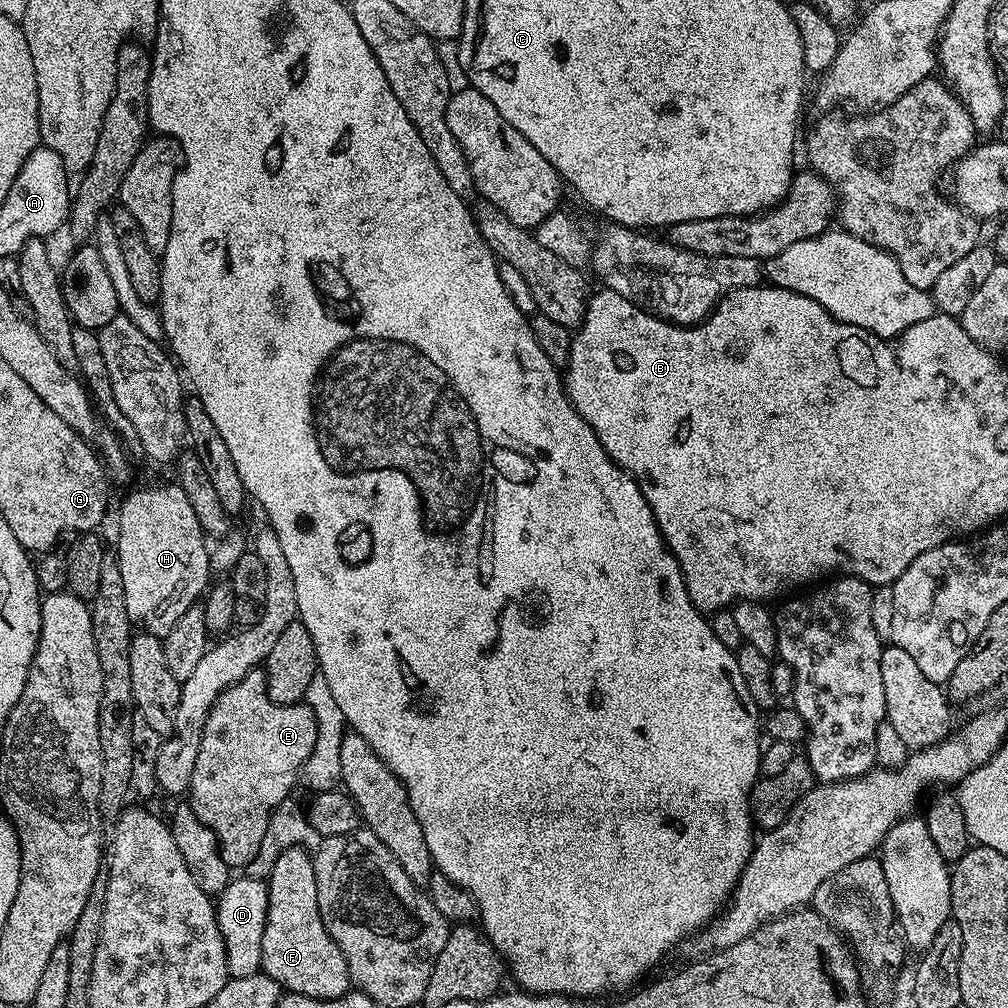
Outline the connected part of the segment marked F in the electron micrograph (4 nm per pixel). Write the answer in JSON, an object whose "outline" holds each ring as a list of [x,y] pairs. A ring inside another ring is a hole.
{"outline":[[[288,846],[272,867],[272,872],[266,877],[268,885],[268,914],[266,930],[262,936],[262,971],[274,982],[278,982],[284,992],[302,994],[306,998],[329,1000],[342,998],[350,990],[346,958],[330,938],[326,926],[322,922],[322,914],[318,910],[318,882],[314,874],[314,856],[307,847]]]}

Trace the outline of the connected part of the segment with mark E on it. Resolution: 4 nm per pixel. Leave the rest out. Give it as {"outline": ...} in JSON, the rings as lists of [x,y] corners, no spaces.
{"outline":[[[257,670],[250,674],[246,674],[246,678],[234,682],[234,686],[230,686],[214,702],[214,706],[206,718],[204,733],[200,739],[198,762],[194,762],[194,774],[192,775],[192,781],[188,787],[186,796],[192,805],[194,814],[198,814],[198,818],[202,818],[202,822],[207,828],[214,830],[214,834],[220,839],[220,853],[222,854],[224,861],[228,863],[229,869],[243,869],[250,861],[252,861],[254,856],[258,854],[258,848],[262,846],[262,838],[266,838],[266,826],[270,822],[273,812],[275,812],[285,800],[293,795],[292,787],[294,787],[295,784],[298,784],[298,781],[301,779],[304,763],[310,758],[310,754],[314,750],[316,738],[318,738],[318,726],[315,722],[315,716],[308,705],[304,702],[299,704],[274,703],[268,693],[267,675],[265,675],[263,671]]]}

